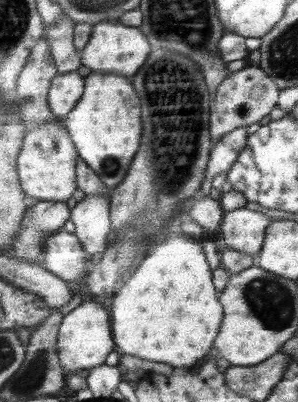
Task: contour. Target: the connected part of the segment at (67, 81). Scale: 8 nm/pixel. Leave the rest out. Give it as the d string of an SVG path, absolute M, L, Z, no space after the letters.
M78 71L61 73L50 89L50 106L56 117L66 119L84 96L87 80Z

